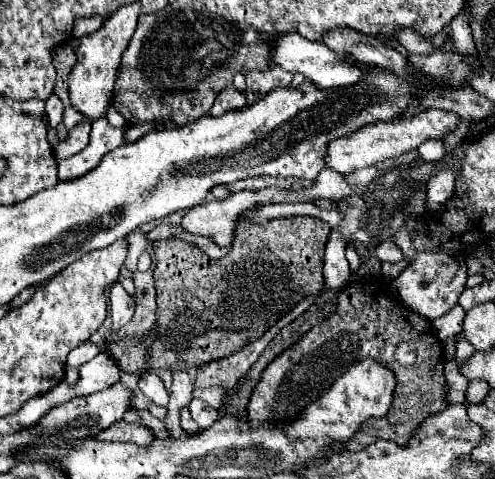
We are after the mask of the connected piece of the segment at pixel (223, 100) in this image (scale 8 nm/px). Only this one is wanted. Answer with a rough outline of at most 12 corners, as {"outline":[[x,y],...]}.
{"outline":[[234,85],[218,93],[210,115],[244,109],[244,93]]}

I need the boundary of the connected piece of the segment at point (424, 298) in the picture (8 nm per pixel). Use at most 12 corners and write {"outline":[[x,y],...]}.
{"outline":[[422,251],[392,281],[406,307],[432,319],[458,303],[462,257]]}

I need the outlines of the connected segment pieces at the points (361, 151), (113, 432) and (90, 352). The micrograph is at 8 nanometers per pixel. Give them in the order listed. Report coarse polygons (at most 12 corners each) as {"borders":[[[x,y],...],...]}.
{"borders":[[[426,109],[412,119],[370,123],[328,145],[342,175],[442,139],[456,113]],[[116,421],[98,439],[148,445],[154,433],[142,423]],[[84,341],[68,353],[68,367],[80,367],[100,351],[92,341]]]}

